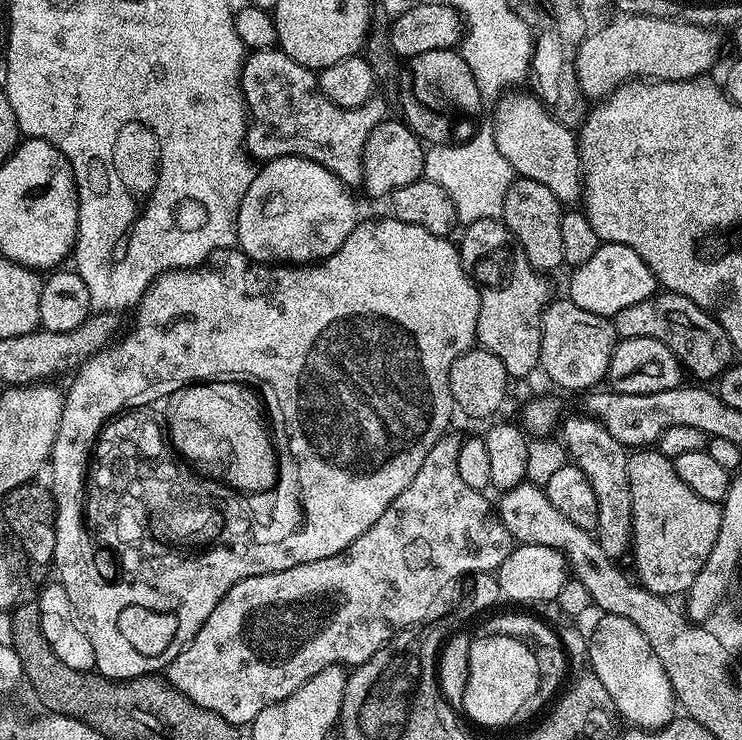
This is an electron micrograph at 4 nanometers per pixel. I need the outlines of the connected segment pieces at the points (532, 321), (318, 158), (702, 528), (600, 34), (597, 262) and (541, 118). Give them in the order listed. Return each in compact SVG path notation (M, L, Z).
M499 219L479 220L463 231L464 237L458 240L460 261L480 289L476 327L479 347L494 354L506 366L509 377L528 376L540 368L542 318L550 303L549 277L532 265L512 231Z
M276 48L252 52L245 59L240 72L240 88L244 91L244 102L248 105L250 119L246 147L253 161L267 162L283 156L301 156L326 166L343 184L355 186L363 181L366 138L370 138L370 130L374 130L374 126L378 126L389 115L389 101L385 97L374 94L357 108L334 106L334 102L320 93L317 73L294 62L294 58Z
M636 450L629 455L628 473L630 474L630 498L634 498L634 522L632 523L632 545L634 556L636 552L636 570L639 583L643 584L646 590L650 590L654 594L665 598L673 598L679 594L687 593L694 578L698 577L698 572L702 570L703 564L710 557L710 552L714 547L714 542L718 541L718 534L722 526L722 518L724 517L720 504L710 502L706 498L698 498L698 494L694 494L694 490L690 490L690 486L686 486L686 482L682 482L682 478L678 478L678 470L675 463L663 456L658 450Z
M620 14L609 24L601 26L597 32L589 31L580 44L576 55L576 73L585 96L603 98L621 84L633 78L653 80L694 80L705 75L707 68L716 64L720 56L719 31L703 28L697 24L687 24L681 20L667 20L653 16L629 16Z
M601 243L600 248L594 250L588 261L575 265L571 272L572 277L568 280L568 292L566 292L567 299L572 300L574 306L582 306L582 310L590 310L590 314L609 318L614 318L622 310L626 310L626 306L634 306L634 302L642 302L650 298L658 288L656 275L648 269L646 262L642 262L642 258L638 258L638 254L630 250L630 246L621 244Z
M508 90L503 93L495 101L496 113L492 116L492 128L490 134L494 138L494 142L498 146L498 150L502 154L502 158L506 158L506 162L510 162L513 173L517 177L533 180L534 182L542 182L542 186L546 186L546 190L550 190L550 194L554 194L554 198L558 198L561 205L572 206L572 204L581 199L582 196L582 173L580 170L580 146L578 136L573 129L562 126L544 107L544 104L535 95L527 96L524 92L516 92L520 90Z

